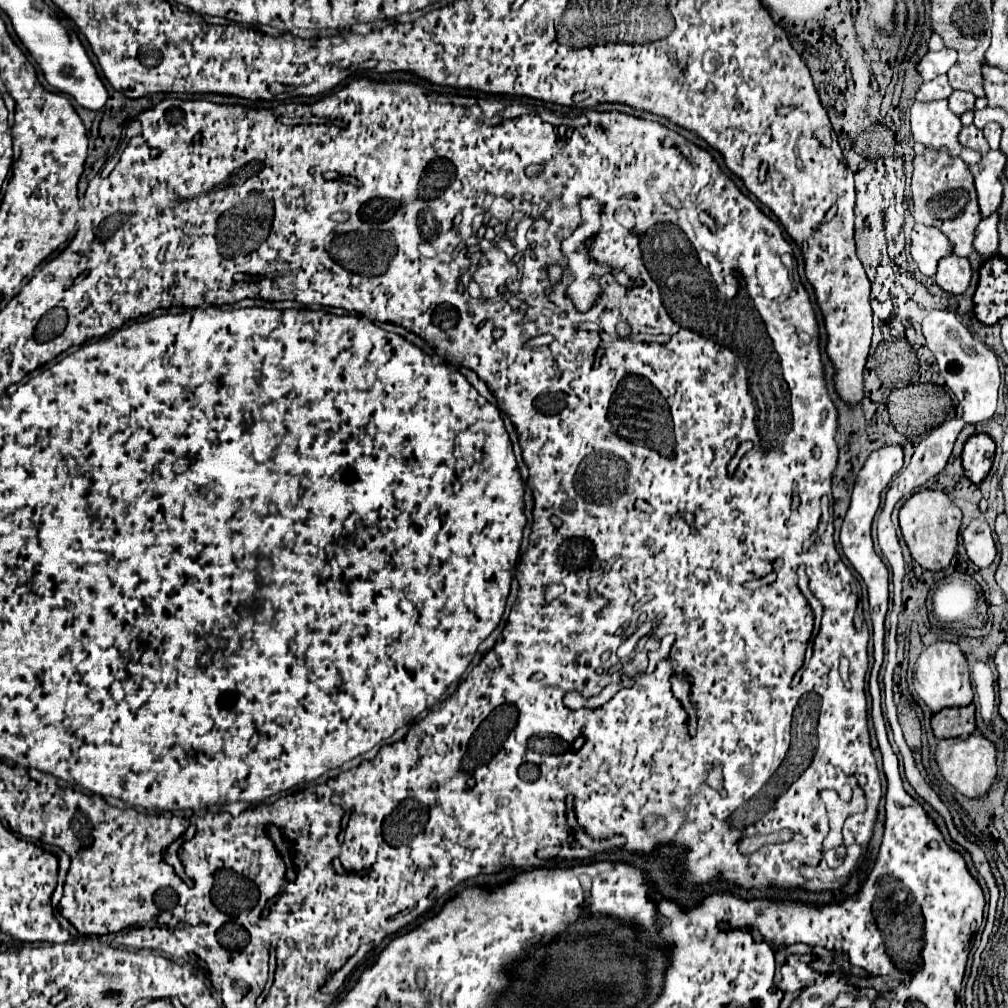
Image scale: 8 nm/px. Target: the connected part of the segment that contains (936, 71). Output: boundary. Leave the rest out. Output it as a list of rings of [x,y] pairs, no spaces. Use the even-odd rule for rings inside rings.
[[[943,48],[939,52],[927,52],[921,58],[917,70],[923,76],[923,80],[935,80],[937,76],[947,74],[949,68],[955,64],[955,60],[957,60],[957,52],[949,48]]]

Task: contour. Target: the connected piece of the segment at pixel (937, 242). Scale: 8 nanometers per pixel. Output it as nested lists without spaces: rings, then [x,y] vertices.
[[[923,224],[913,226],[911,256],[917,262],[921,274],[935,276],[937,262],[949,254],[953,254],[953,244],[949,244],[949,238],[941,230]]]

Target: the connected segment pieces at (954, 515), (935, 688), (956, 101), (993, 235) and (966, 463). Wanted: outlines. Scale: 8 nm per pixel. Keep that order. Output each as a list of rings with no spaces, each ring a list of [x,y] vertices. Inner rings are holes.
[[[923,490],[913,494],[899,510],[899,526],[905,544],[917,564],[931,572],[945,570],[957,552],[957,536],[961,528],[961,510],[937,490]]]
[[[935,642],[927,646],[917,658],[913,688],[933,712],[941,712],[943,708],[953,708],[953,706],[969,706],[973,702],[973,690],[969,682],[967,658],[961,652],[961,648],[953,642]]]
[[[955,90],[949,98],[949,108],[961,116],[963,112],[967,110],[975,110],[975,96],[969,94],[969,92],[961,92],[961,90]]]
[[[993,212],[993,216],[987,216],[981,220],[981,224],[977,226],[975,232],[975,250],[985,256],[991,258],[997,254],[997,240],[999,240],[999,232],[997,232],[997,224],[1001,222],[1001,218],[997,216],[997,212]]]
[[[973,434],[963,448],[963,468],[965,476],[979,484],[991,470],[995,456],[995,442],[987,434]]]

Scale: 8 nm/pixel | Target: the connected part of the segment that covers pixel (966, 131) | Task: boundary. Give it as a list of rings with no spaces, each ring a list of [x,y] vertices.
[[[971,124],[971,126],[963,126],[963,130],[961,130],[961,134],[959,134],[959,142],[966,148],[978,151],[981,155],[985,155],[990,151],[983,132],[981,132],[979,128],[975,128],[973,124]]]

